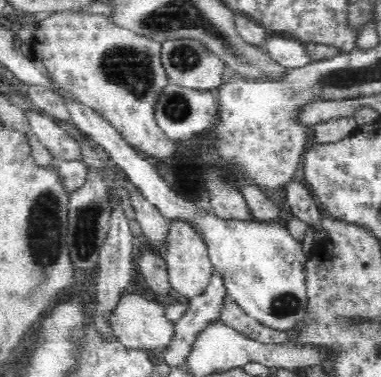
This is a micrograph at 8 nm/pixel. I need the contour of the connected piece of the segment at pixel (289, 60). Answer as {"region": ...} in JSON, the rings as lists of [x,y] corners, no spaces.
{"region":[[[277,35],[268,39],[267,53],[278,64],[289,69],[304,68],[313,61],[304,44]]]}

